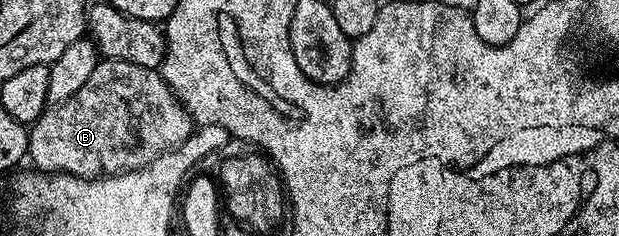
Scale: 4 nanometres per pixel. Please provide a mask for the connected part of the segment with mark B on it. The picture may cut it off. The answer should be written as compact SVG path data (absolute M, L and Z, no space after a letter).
M101 59L96 65L94 74L90 74L90 78L86 78L82 90L78 90L78 94L74 94L70 98L66 98L66 102L49 107L43 115L39 116L36 123L31 125L28 133L28 154L27 159L33 160L35 167L39 171L49 174L67 174L69 176L82 176L85 178L99 178L101 176L117 176L123 172L133 172L139 168L144 168L150 162L154 162L162 154L175 150L179 144L186 142L186 138L190 138L190 134L194 131L194 121L188 115L187 108L180 103L180 99L170 90L170 86L164 80L163 75L155 68L147 68L146 66L134 66L134 62L126 62L125 60L105 60Z

